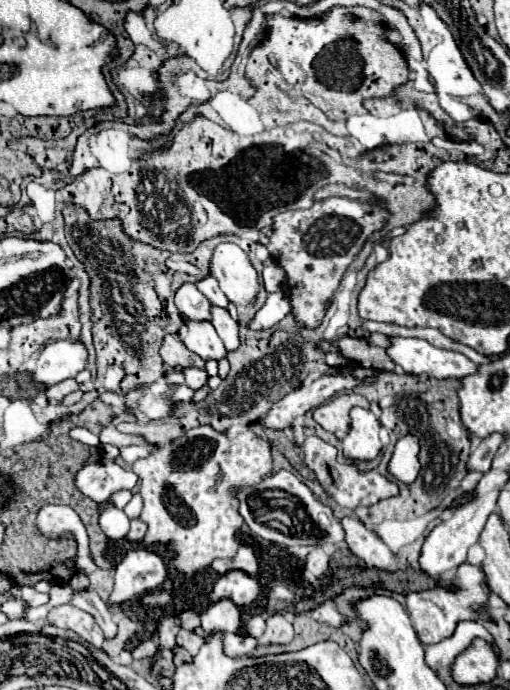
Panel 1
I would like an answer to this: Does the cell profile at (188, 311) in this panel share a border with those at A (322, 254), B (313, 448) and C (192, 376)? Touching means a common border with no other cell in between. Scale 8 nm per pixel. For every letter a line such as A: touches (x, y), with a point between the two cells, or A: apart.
A: apart
B: apart
C: apart

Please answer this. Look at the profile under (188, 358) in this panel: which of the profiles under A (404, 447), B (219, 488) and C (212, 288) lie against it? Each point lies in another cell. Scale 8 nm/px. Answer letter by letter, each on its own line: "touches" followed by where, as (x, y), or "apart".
A: apart
B: apart
C: apart

